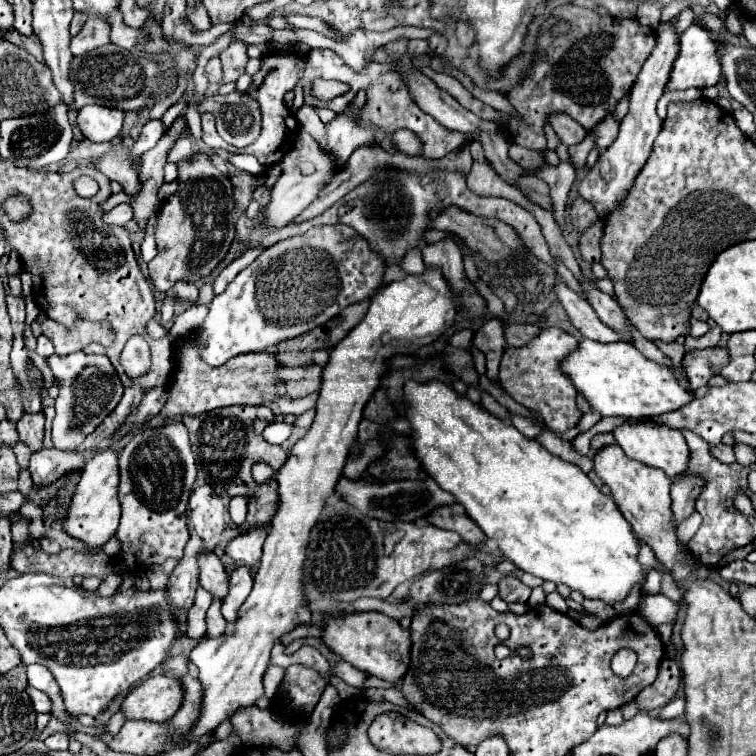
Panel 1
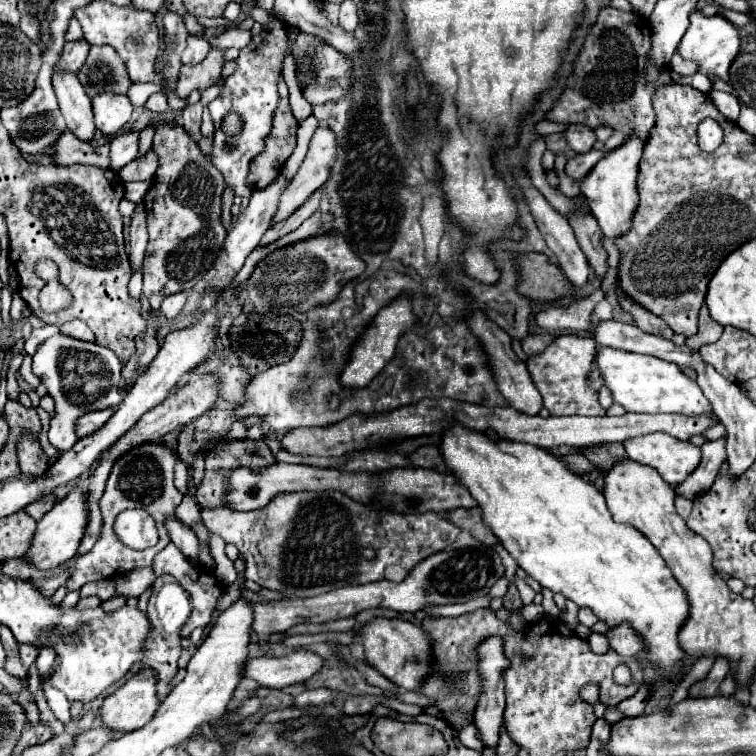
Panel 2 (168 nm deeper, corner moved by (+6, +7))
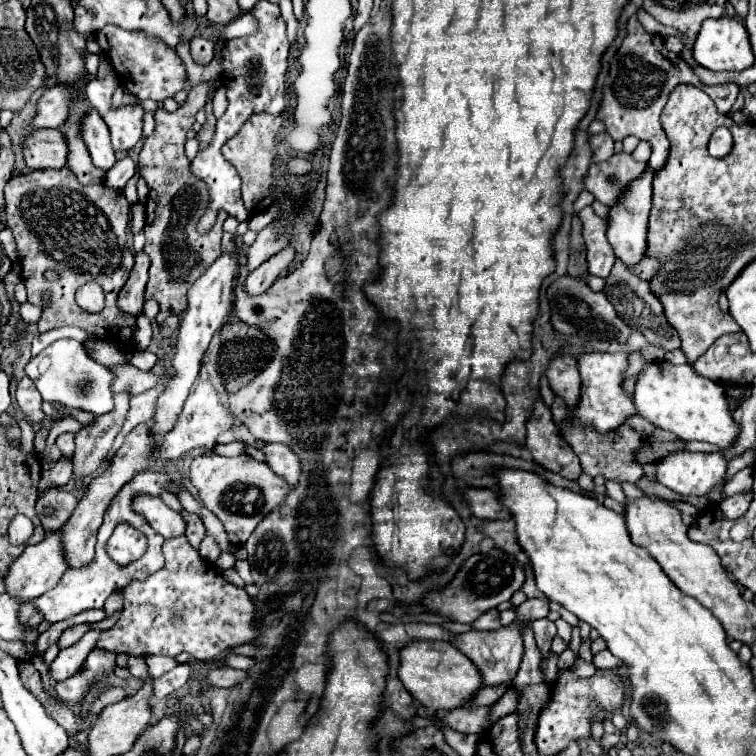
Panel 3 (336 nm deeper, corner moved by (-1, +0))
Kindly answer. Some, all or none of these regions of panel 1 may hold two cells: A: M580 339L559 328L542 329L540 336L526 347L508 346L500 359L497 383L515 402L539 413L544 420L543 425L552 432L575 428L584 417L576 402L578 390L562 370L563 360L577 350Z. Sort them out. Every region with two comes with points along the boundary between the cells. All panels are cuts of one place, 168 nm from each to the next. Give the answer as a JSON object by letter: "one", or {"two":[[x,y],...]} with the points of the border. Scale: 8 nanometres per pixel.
{"A":"one"}

